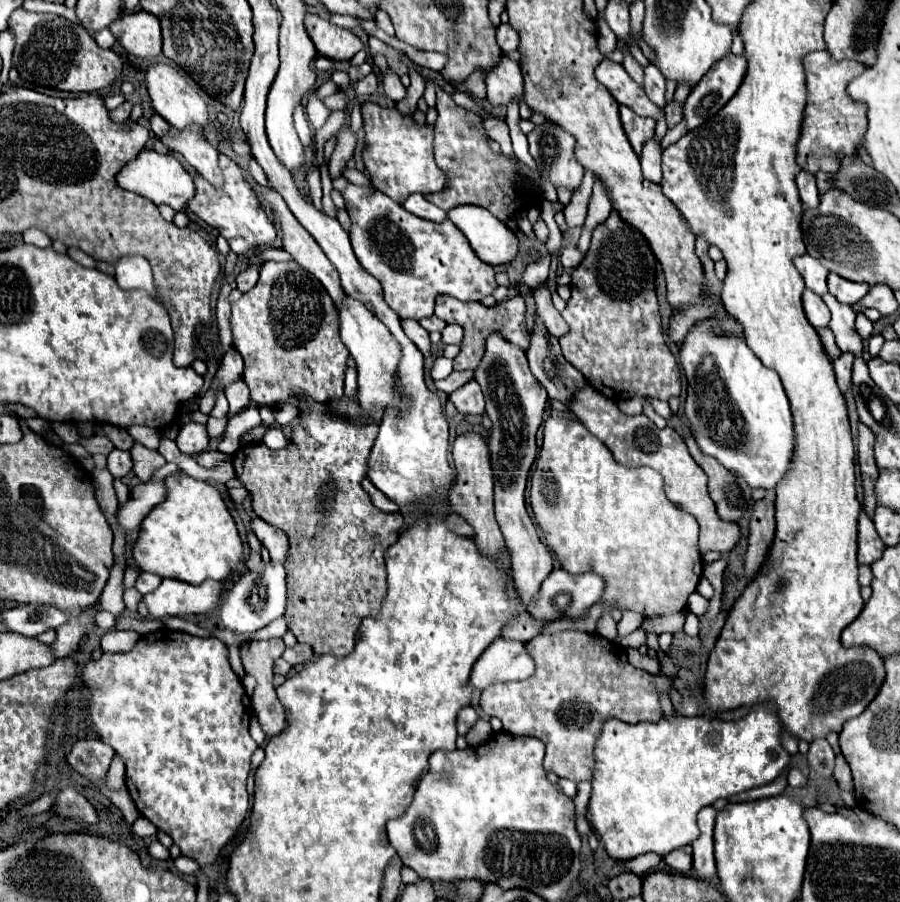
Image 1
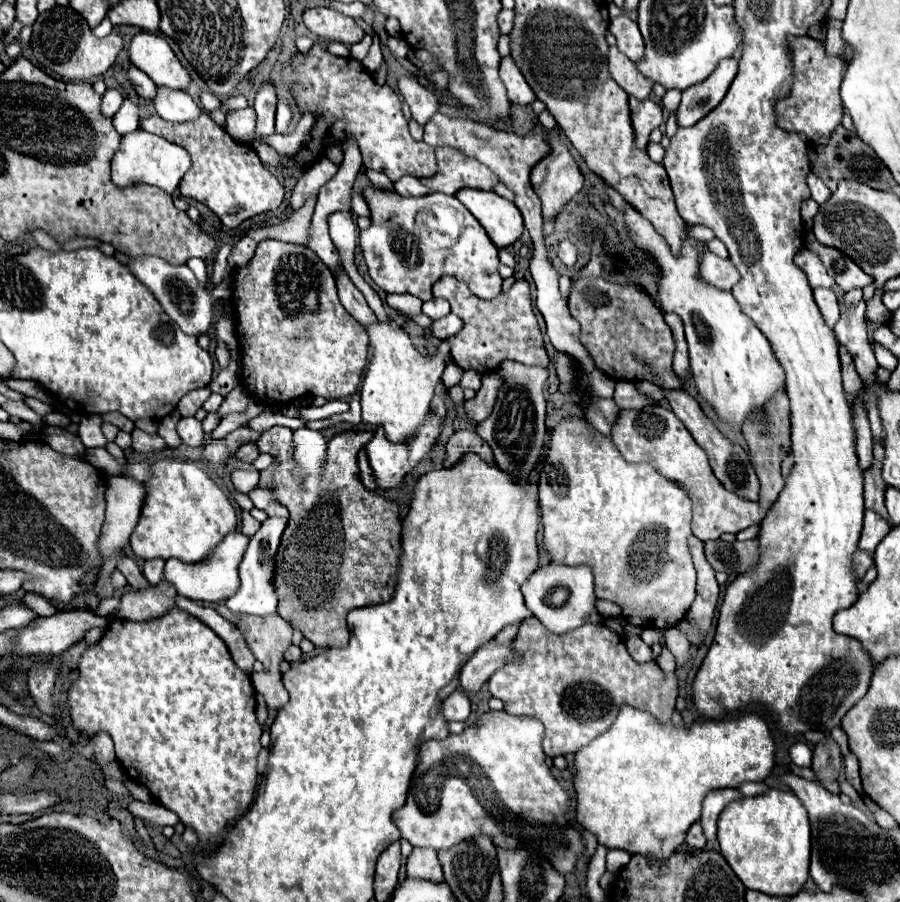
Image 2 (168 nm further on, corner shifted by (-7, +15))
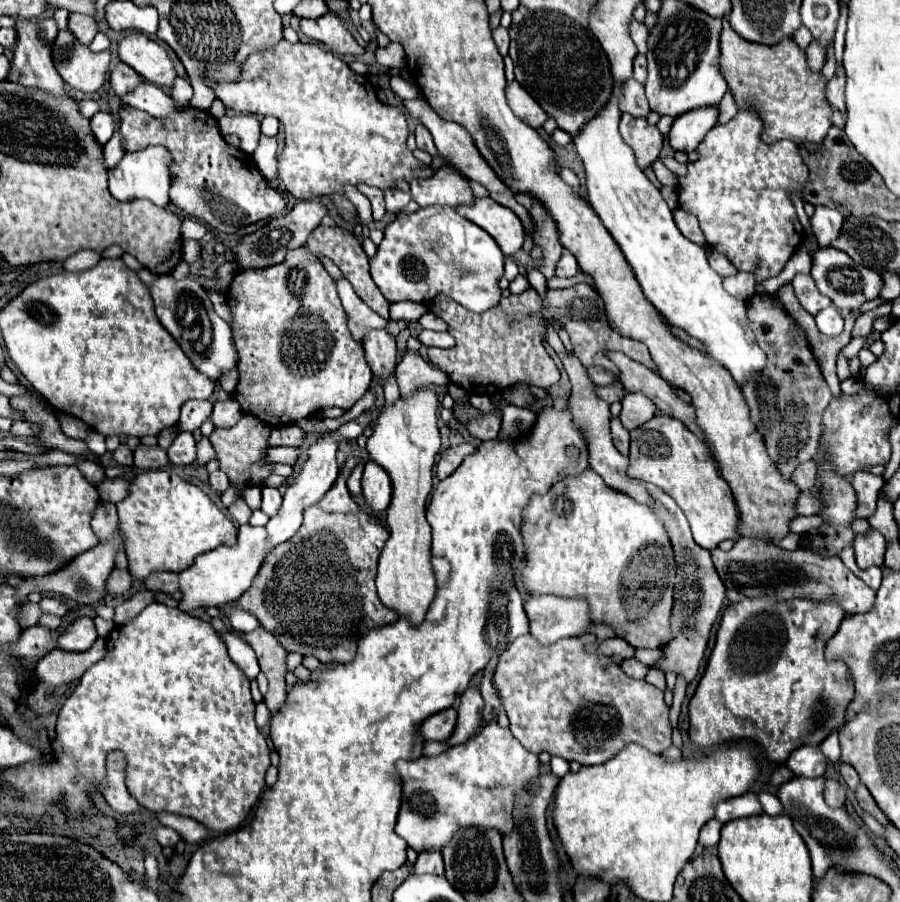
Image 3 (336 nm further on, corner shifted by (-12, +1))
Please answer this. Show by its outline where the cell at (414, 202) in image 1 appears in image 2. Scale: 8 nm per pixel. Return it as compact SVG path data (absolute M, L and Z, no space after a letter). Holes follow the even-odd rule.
M404 176L404 178L396 180L396 182L394 182L394 190L396 190L400 196L424 196L424 194L430 192L430 190L424 188L424 184L422 184L418 178L414 178L414 176Z

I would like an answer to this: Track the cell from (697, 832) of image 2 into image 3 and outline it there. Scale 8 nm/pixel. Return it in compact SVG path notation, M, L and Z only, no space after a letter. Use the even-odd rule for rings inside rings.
M709 820L709 822L701 828L699 844L701 844L703 848L717 846L717 842L719 842L719 830L721 830L721 824L719 824L717 820Z

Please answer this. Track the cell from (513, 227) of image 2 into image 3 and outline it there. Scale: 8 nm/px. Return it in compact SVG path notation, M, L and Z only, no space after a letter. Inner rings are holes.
M475 198L471 206L457 206L457 212L491 234L505 256L513 256L521 250L525 230L521 220L509 208L493 202L491 198Z

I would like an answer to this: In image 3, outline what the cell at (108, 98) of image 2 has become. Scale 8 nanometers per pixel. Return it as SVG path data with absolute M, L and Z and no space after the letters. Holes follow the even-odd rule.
M107 110L97 112L91 118L91 128L93 128L93 134L95 134L97 142L105 144L113 136L113 132L115 132L115 120L113 120L113 116Z

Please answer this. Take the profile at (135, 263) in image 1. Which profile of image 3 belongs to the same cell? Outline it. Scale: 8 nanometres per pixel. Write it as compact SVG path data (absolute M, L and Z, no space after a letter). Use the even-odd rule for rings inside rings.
M167 274L167 276L159 276L149 286L149 292L155 302L157 318L169 330L169 334L179 342L179 346L185 350L189 360L203 374L207 374L213 380L219 380L225 370L237 366L239 356L231 344L231 328L225 320L221 320L215 314L205 288L197 286L197 282L193 280L175 280L171 274Z

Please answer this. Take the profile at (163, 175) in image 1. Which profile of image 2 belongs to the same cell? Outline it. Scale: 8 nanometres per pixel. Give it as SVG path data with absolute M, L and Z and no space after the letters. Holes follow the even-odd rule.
M136 130L128 136L122 136L120 148L118 152L112 156L112 184L116 186L132 186L132 184L152 184L168 194L172 194L184 172L188 172L190 168L190 160L188 154L184 152L184 148L168 142L166 138L162 140L162 136L144 132L144 130Z

